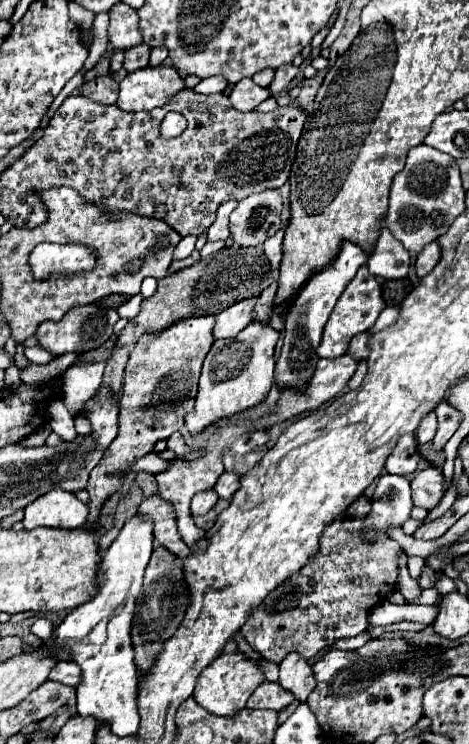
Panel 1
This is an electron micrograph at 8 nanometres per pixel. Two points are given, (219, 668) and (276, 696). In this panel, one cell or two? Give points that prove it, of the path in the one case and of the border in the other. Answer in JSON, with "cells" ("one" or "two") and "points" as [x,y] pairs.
{"cells":"two","points":[[246,707],[248,699],[255,691],[255,688],[266,679]]}

